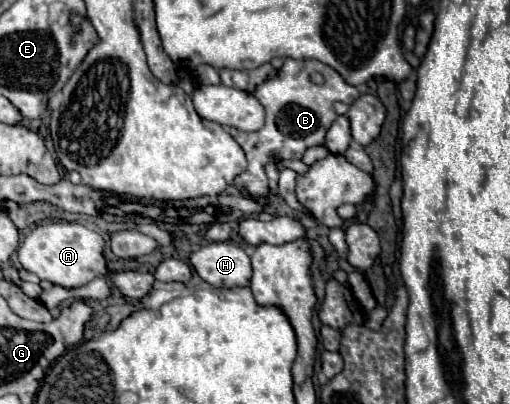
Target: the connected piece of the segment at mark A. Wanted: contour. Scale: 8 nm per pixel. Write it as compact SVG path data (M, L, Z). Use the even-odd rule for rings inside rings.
M50 222L36 226L24 238L18 248L18 260L40 280L48 280L64 288L80 288L92 282L96 276L106 274L106 260L102 252L104 240L96 230L90 230L78 222Z

